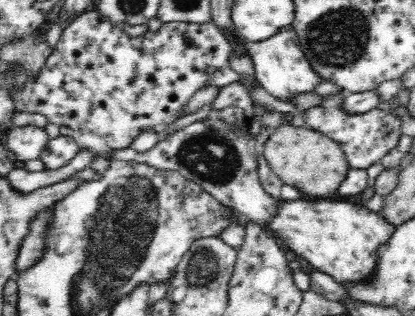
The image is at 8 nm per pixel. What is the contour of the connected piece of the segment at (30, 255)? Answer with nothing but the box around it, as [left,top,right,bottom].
[17,210,53,272]

